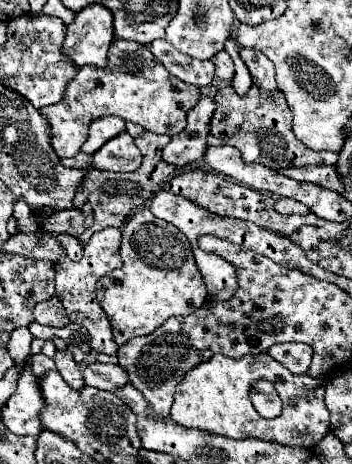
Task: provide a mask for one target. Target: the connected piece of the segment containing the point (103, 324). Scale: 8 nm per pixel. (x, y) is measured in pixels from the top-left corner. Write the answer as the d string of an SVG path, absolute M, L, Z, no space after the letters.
M105 228L105 230L95 232L91 236L91 240L85 244L85 252L79 262L71 264L69 258L63 258L59 264L55 264L57 296L61 298L69 320L87 328L91 334L91 348L95 352L103 352L103 354L117 354L119 346L113 340L111 322L109 322L107 314L103 314L103 308L99 306L99 302L95 298L95 286L101 276L105 276L107 272L111 272L123 264L121 254L119 254L119 246L121 246L121 230L119 228Z

